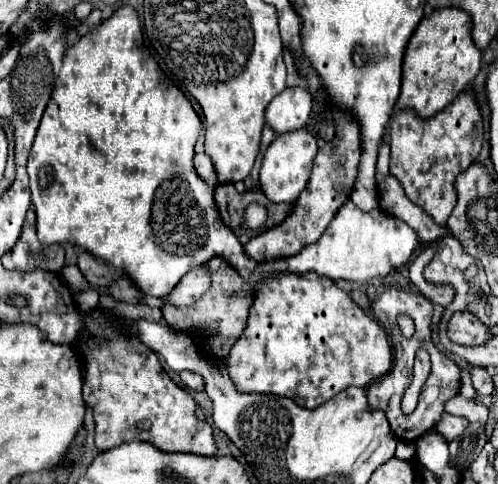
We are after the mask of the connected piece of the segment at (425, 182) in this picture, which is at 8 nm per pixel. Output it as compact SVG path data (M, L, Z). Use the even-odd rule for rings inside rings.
M462 92L448 108L432 118L416 118L412 110L394 112L390 120L390 174L396 176L406 196L418 204L438 226L444 226L456 204L454 178L466 170L482 148L482 116L470 92Z

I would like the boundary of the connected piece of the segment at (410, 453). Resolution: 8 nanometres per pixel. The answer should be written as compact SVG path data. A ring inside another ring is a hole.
M398 442L395 456L401 460L409 460L415 456L415 444L411 442Z

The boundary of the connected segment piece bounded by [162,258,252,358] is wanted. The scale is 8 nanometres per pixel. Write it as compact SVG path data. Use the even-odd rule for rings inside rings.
M212 258L208 264L216 264L216 270L210 270L210 290L202 294L200 300L196 300L192 306L186 308L178 308L178 306L164 306L162 314L164 314L164 322L180 332L198 332L202 334L202 342L200 348L204 352L210 352L218 358L226 358L228 350L232 348L234 340L242 334L244 326L246 326L246 318L248 318L248 310L252 300L250 298L238 298L244 294L244 282L240 278L240 274L236 274L236 270L222 258ZM232 294L236 294L236 300L230 298Z

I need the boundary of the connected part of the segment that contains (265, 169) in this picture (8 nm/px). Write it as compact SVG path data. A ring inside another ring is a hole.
M294 130L292 134L276 136L274 142L264 152L262 168L260 168L260 188L270 202L294 202L300 192L308 186L312 160L316 156L316 138L308 134L308 130Z

